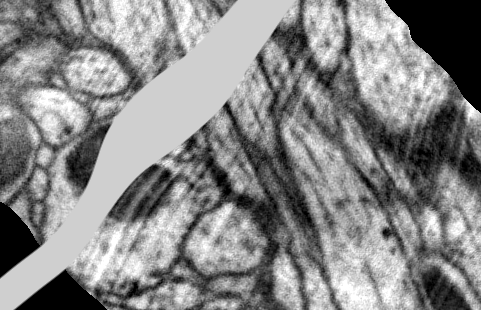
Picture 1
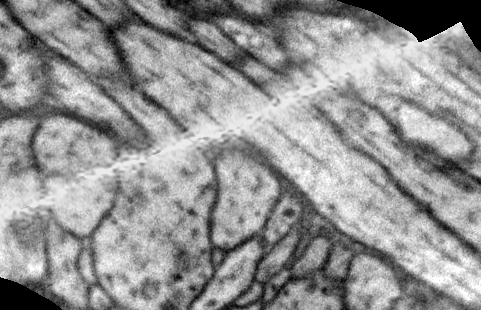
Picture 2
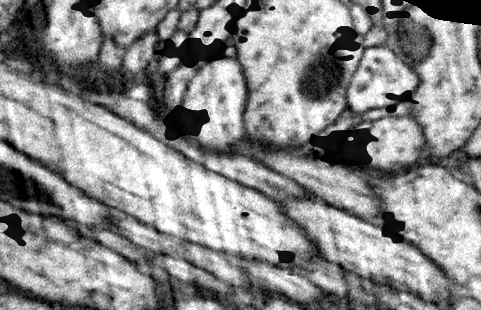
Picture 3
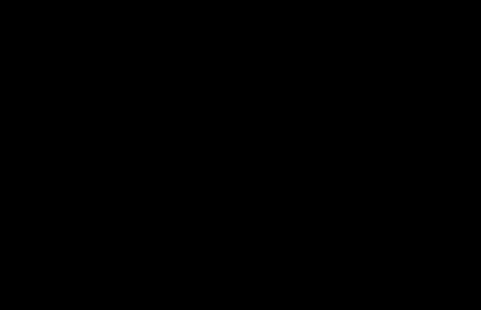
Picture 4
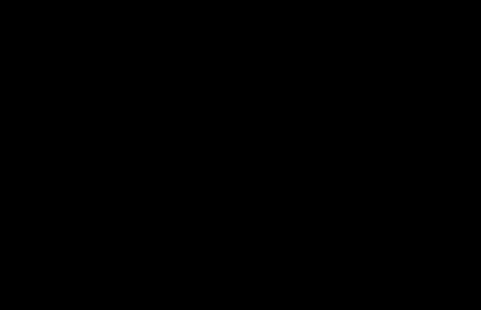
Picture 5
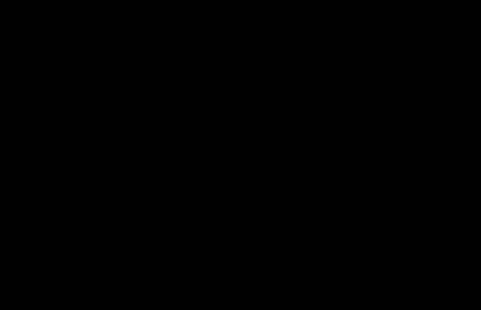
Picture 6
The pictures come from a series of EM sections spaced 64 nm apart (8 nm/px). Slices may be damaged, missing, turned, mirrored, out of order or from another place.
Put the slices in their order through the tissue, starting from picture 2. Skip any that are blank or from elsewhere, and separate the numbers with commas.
2, 3, 1

